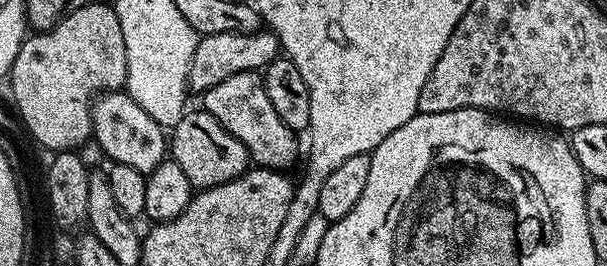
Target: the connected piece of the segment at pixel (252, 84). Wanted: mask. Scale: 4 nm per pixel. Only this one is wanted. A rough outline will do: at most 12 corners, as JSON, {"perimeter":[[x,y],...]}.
{"perimeter":[[259,72],[232,73],[201,99],[257,166],[286,171],[299,136]]}

